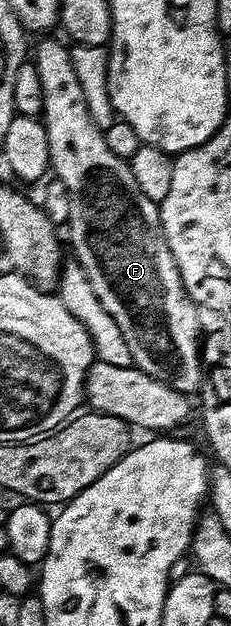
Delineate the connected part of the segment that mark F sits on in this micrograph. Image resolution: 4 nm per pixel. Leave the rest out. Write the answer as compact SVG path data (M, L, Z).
M49 39L38 45L35 64L42 83L43 122L49 142L51 171L56 178L63 181L63 185L67 185L73 202L67 230L69 239L73 242L73 251L77 254L76 262L91 281L103 309L107 309L107 313L115 317L119 329L123 329L127 349L131 349L133 366L163 381L171 389L192 396L193 391L200 392L203 387L202 312L198 304L185 293L181 274L175 265L175 257L171 255L167 237L163 233L159 204L143 193L135 173L131 173L129 160L111 153L104 130L97 126L87 109L87 97L83 97L83 88L79 85L79 77L75 77L69 53L68 46L64 47L63 44Z

